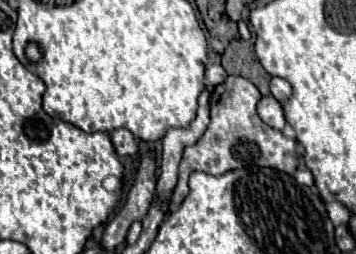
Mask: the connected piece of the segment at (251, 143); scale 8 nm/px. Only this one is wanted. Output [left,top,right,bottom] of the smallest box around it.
[171,77,297,207]

